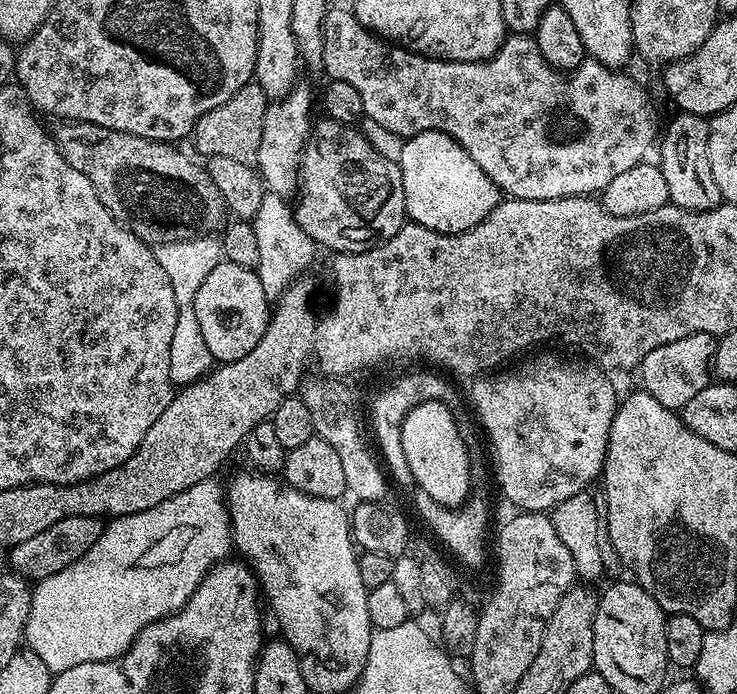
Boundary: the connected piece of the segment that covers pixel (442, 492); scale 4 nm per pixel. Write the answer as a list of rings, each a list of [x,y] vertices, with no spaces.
[[[426,401],[416,405],[401,423],[402,448],[413,475],[413,485],[430,494],[435,502],[448,508],[459,508],[467,499],[471,486],[467,450],[459,432],[461,425],[452,421],[454,412],[442,401]]]

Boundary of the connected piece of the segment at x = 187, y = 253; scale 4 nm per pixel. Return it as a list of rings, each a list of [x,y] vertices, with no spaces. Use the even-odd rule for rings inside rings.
[[[201,234],[193,240],[155,245],[154,251],[158,266],[162,266],[162,270],[166,270],[166,278],[170,278],[174,302],[178,302],[178,323],[174,325],[174,338],[170,338],[170,378],[176,386],[192,384],[196,380],[203,380],[214,367],[210,346],[206,346],[202,326],[198,326],[198,318],[194,314],[194,294],[198,294],[198,286],[202,286],[206,274],[222,263],[220,241],[215,235]]]

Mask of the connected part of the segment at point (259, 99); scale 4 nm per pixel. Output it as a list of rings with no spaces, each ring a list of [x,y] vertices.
[[[253,82],[242,86],[238,94],[226,98],[222,106],[214,106],[214,110],[202,114],[194,129],[194,141],[201,157],[234,158],[238,162],[255,165],[258,146],[262,143],[262,122],[266,118],[269,103],[270,97],[262,90],[262,86]]]

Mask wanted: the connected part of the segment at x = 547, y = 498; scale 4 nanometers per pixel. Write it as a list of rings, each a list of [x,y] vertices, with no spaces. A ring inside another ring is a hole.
[[[536,356],[517,368],[509,367],[495,374],[484,374],[471,381],[472,404],[480,415],[483,435],[491,448],[498,492],[516,507],[513,509],[520,512],[547,513],[558,502],[570,498],[570,494],[585,491],[589,487],[588,483],[604,471],[604,455],[618,395],[615,386],[608,381],[609,373],[605,369],[580,360]]]

